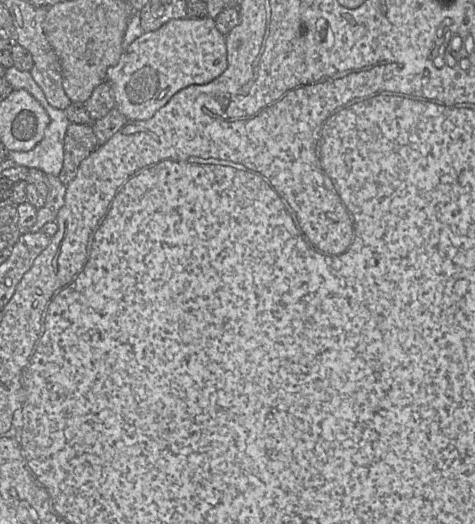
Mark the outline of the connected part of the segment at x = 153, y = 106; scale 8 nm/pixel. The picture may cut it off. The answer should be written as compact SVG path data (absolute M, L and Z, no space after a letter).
M207 16L201 19L172 19L152 32L144 32L135 39L120 57L114 67L109 67L106 82L113 90L115 108L127 121L141 121L151 118L177 92L191 85L203 85L220 76L228 66L226 36L215 25L215 19Z

